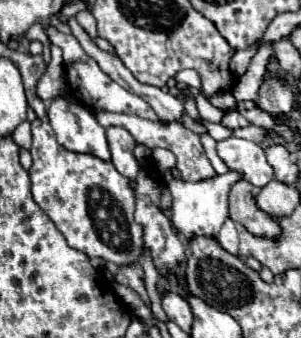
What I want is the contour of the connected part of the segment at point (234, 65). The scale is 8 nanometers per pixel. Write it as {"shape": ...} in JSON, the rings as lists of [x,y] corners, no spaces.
{"shape":[[[258,40],[256,44],[252,44],[252,48],[246,48],[246,50],[242,50],[242,52],[236,52],[236,54],[230,58],[230,72],[232,72],[236,78],[240,78],[240,76],[246,72],[248,62],[252,60],[252,56],[258,52],[258,48],[260,48],[262,44],[264,44],[264,42]]]}

